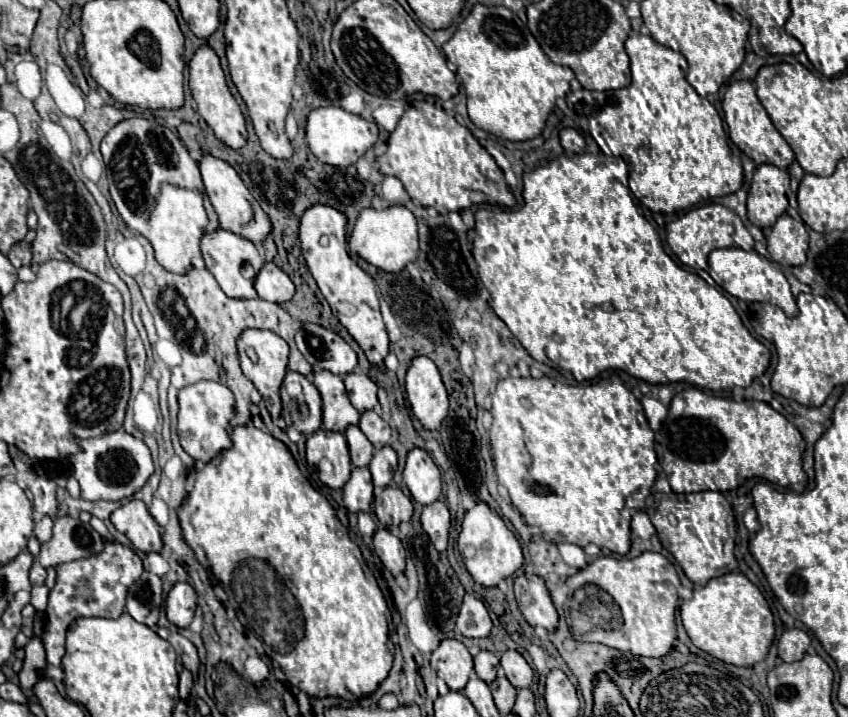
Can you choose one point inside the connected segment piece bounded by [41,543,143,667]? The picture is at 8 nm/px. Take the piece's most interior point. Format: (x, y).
(96, 587)

